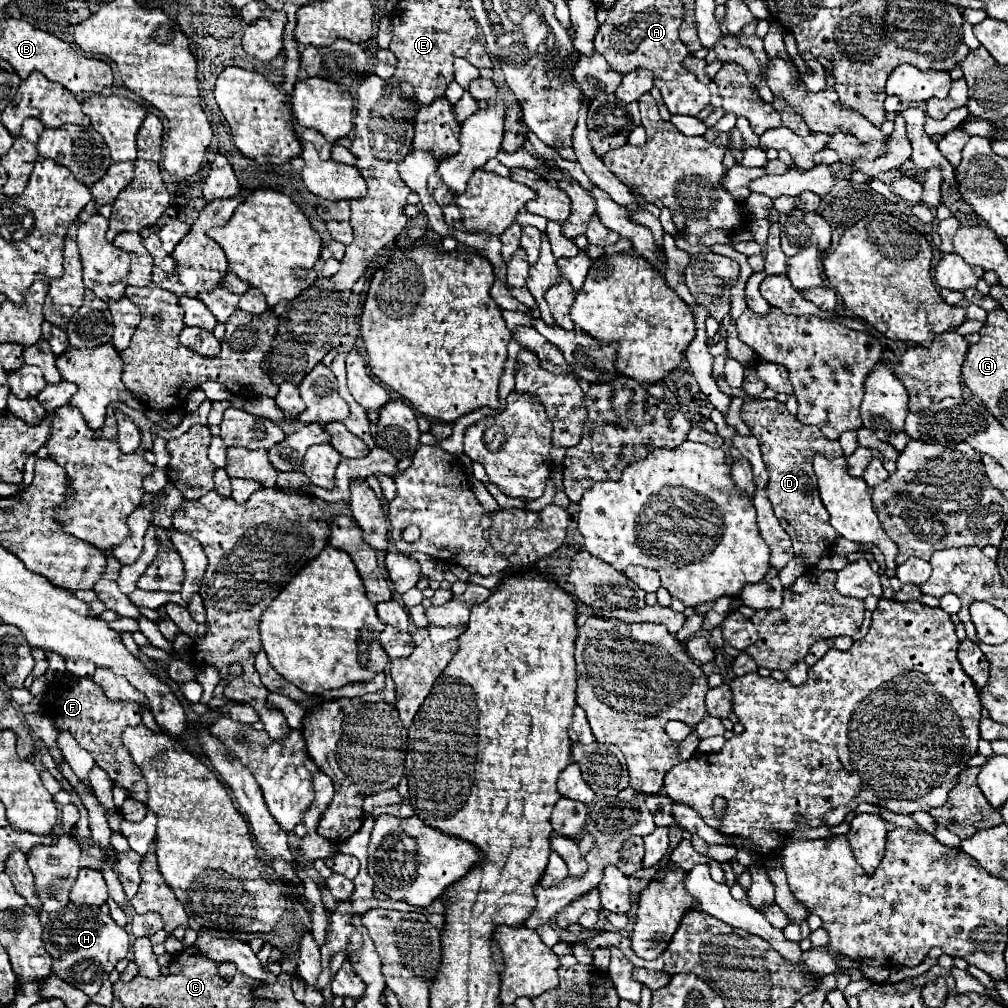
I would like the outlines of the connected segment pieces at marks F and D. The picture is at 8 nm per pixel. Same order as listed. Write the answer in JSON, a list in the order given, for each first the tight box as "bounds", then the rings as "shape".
[{"bounds":[42,673,142,789],"shape":[[[64,673],[58,681],[48,685],[42,707],[44,713],[50,715],[58,733],[68,731],[80,743],[80,747],[90,751],[96,765],[110,775],[116,787],[130,789],[138,779],[142,779],[140,769],[134,765],[120,739],[128,725],[142,723],[140,705],[136,705],[134,701],[108,701],[108,697],[104,697],[104,691],[92,681],[92,677],[72,677]]]},{"bounds":[742,401,842,565],"shape":[[[752,401],[742,405],[742,419],[750,431],[760,439],[762,457],[768,469],[766,493],[772,503],[774,515],[790,535],[796,559],[804,565],[816,565],[820,557],[834,545],[836,531],[828,523],[828,511],[820,501],[816,489],[816,473],[812,469],[812,457],[820,453],[822,457],[842,455],[840,443],[826,439],[816,425],[800,425],[796,417],[786,409],[784,403],[770,401]]]}]

